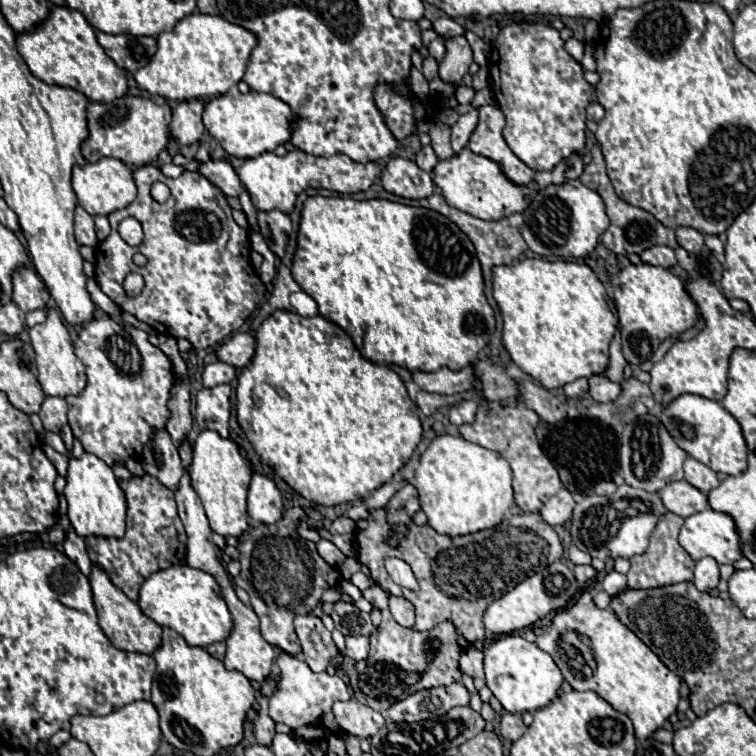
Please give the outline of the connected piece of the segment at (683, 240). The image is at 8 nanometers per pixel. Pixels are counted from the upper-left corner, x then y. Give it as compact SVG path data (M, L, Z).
M677 228L675 230L675 236L677 236L677 242L681 248L685 248L689 254L697 254L705 248L705 242L703 242L703 234L693 230L693 228Z

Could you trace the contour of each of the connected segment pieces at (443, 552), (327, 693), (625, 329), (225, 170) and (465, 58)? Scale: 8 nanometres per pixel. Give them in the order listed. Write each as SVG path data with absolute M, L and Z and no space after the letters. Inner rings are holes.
M377 508L369 512L369 526L365 530L357 530L357 558L371 572L375 584L379 584L387 594L399 592L413 602L417 610L417 630L431 630L435 624L443 620L451 620L461 636L469 642L483 640L483 612L485 608L501 598L509 588L515 588L521 580L541 572L541 560L547 560L547 566L561 558L563 548L555 530L545 524L539 514L519 514L509 516L501 524L465 536L443 536L437 534L429 524L417 526L409 524L409 532L405 540L399 540L399 546L391 546L393 524L387 522L387 510ZM397 556L405 560L419 582L419 592L411 592L391 580L385 570L385 558Z
M281 652L277 656L277 666L281 670L281 678L277 682L277 690L273 692L273 696L269 698L269 716L275 720L275 722L283 722L291 728L291 732L303 740L321 740L325 738L327 734L335 732L337 730L337 722L335 722L335 716L333 716L333 702L335 700L351 700L351 692L347 688L347 684L339 678L339 676L329 676L327 672L313 672L303 660L287 654L287 652Z
M643 262L629 264L613 274L609 282L613 288L613 302L621 326L623 356L633 366L643 364L645 358L649 358L665 338L689 330L699 318L699 310L685 292L683 282L661 266L651 266Z
M209 160L209 162L201 162L197 166L197 172L203 174L211 184L215 184L225 196L233 196L237 198L243 192L241 180L235 174L233 166L225 160Z
M465 36L445 38L445 56L439 64L439 76L445 82L459 82L473 62L473 52Z

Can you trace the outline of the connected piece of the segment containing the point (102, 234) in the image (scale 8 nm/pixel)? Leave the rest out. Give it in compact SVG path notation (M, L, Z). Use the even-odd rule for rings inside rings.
M93 216L93 220L95 220L97 238L99 238L99 242L101 242L101 240L105 240L105 238L109 236L109 232L111 232L111 228L109 228L109 220L107 220L107 216Z

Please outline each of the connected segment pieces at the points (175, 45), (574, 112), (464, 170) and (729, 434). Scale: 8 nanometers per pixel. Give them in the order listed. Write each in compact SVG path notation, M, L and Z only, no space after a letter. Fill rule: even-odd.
M191 14L183 18L175 30L157 36L157 52L145 68L139 68L133 78L149 94L167 100L195 100L227 94L239 80L243 80L247 58L257 44L257 38L221 16Z
M527 22L501 28L489 56L489 76L507 118L503 138L529 168L553 170L565 156L585 148L585 106L593 100L593 86L585 82L583 66L565 52L555 28Z
M463 148L447 160L439 160L437 168L433 168L433 182L449 206L483 220L499 220L513 212L523 212L535 196L529 186L515 186L509 182L499 164L473 154L469 148Z
M681 394L669 406L661 408L661 422L673 440L695 460L713 468L713 472L723 474L741 474L747 468L747 444L737 420L715 400L697 396L697 394Z

